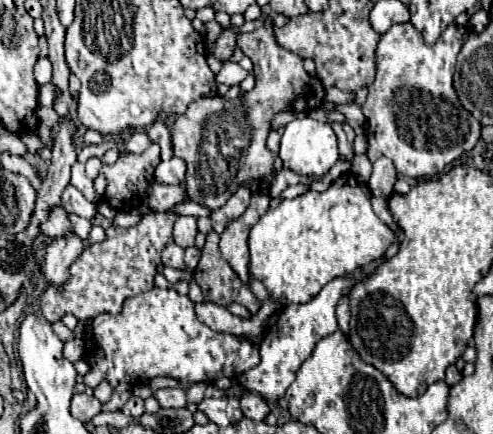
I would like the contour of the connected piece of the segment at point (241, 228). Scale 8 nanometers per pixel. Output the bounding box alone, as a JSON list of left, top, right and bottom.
[219,193,271,285]

